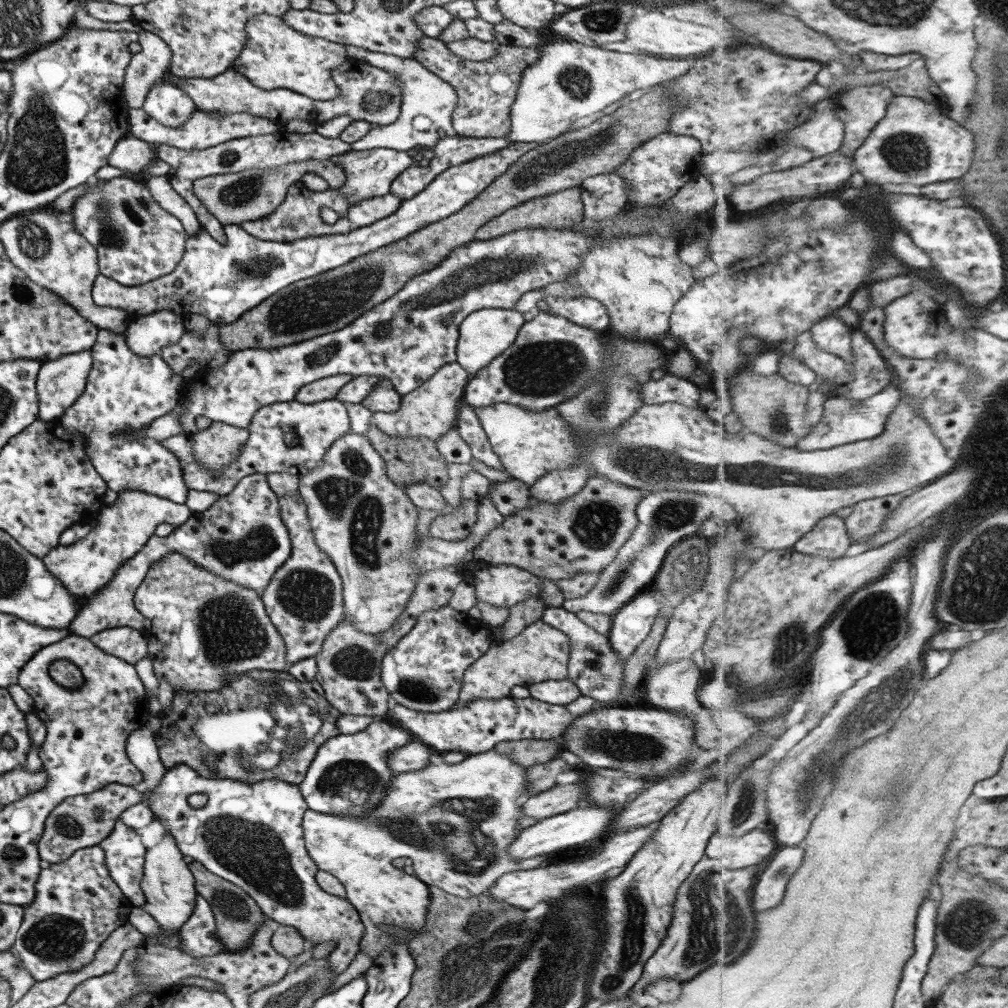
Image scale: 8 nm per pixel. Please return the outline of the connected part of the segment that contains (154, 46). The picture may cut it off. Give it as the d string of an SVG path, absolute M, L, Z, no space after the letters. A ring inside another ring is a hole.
M141 31L138 34L136 42L142 48L137 54L132 54L130 63L126 67L125 77L122 83L123 96L130 109L143 108L144 100L148 91L157 82L164 80L170 73L170 61L172 61L172 52L167 44L157 37L152 31Z

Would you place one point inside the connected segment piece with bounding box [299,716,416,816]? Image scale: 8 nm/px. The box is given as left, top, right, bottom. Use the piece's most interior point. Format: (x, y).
(349, 776)

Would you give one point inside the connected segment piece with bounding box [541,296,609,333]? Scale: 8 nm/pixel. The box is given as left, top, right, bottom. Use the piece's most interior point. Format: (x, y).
(586, 312)

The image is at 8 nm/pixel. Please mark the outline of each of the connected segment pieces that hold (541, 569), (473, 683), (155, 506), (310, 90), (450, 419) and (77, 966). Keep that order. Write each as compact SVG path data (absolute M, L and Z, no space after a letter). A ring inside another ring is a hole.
M591 475L580 492L556 506L529 497L528 509L520 509L513 514L504 515L502 525L484 537L484 541L473 550L473 558L492 565L514 565L554 582L572 578L580 573L599 572L616 558L620 547L626 544L634 528L637 528L636 510L644 496L640 489Z
M537 620L529 624L518 636L492 644L464 671L458 705L467 705L472 699L501 699L510 696L512 688L527 688L532 683L566 678L570 653L569 636Z
M137 489L118 493L118 499L101 510L100 516L96 519L98 526L91 528L88 536L68 546L59 544L41 559L51 574L68 589L70 596L74 596L74 600L79 600L79 605L84 606L102 587L109 584L125 560L131 559L141 551L155 535L158 525L166 523L180 527L186 524L192 515L193 512L188 506Z
M266 14L250 18L244 29L247 32L246 45L244 45L242 53L238 55L238 59L232 61L233 66L231 68L241 72L254 86L266 90L287 88L314 100L332 100L339 95L339 88L333 79L331 70L349 59L344 45L332 43L323 38L300 34L286 25L282 18Z
M457 362L445 364L416 390L401 396L396 412L373 413L373 424L388 436L412 438L422 436L436 441L456 427L459 408L464 402L465 388L472 375Z
M100 845L78 849L70 858L40 871L35 899L25 906L13 950L35 982L82 970L119 926L129 920L133 904L110 876Z

